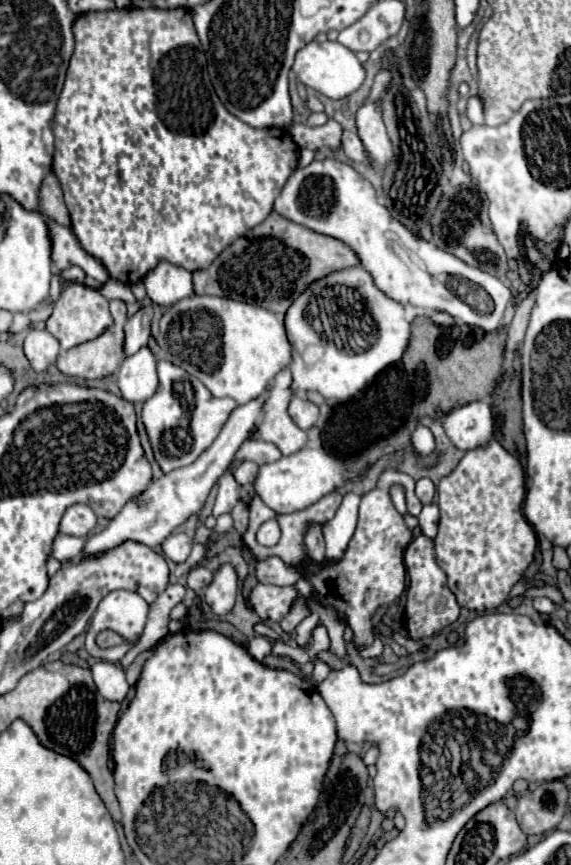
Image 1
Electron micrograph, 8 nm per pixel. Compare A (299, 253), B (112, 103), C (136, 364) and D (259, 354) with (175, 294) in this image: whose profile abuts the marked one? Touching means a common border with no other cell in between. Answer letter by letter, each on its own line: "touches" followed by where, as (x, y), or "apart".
A: touches (192, 284)
B: touches (170, 263)
C: apart
D: touches (179, 299)

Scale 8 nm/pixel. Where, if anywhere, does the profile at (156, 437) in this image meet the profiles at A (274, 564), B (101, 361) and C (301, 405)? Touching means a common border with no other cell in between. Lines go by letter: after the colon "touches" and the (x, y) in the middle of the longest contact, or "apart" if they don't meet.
A: apart
B: apart
C: apart

